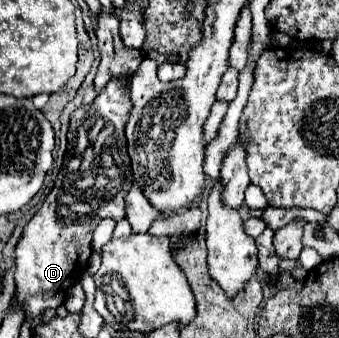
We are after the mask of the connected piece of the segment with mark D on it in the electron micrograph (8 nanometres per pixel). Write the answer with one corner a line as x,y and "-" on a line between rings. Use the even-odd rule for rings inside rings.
116,78
102,88
102,92
92,100
92,104
82,104
76,108
70,116
70,128
68,128
68,146
64,154
62,168
56,176
54,188
46,196
42,208
32,216
32,220
24,226
24,232
16,244
16,298
22,302
24,314
38,316
46,308
58,308
66,292
80,282
88,258
92,254
92,234
100,220
112,218
122,220
124,214
124,196
134,184
132,168
130,168
130,156
128,156
128,142
124,138
124,128
128,124
128,114
132,112
132,100
130,100
130,80
128,78

